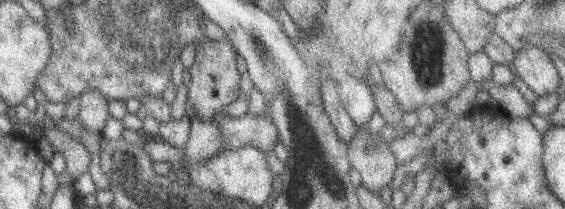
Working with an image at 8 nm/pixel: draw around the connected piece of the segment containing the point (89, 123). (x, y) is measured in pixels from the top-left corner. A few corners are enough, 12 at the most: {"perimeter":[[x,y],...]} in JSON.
{"perimeter":[[82,92],[75,119],[88,133],[101,132],[107,100]]}

